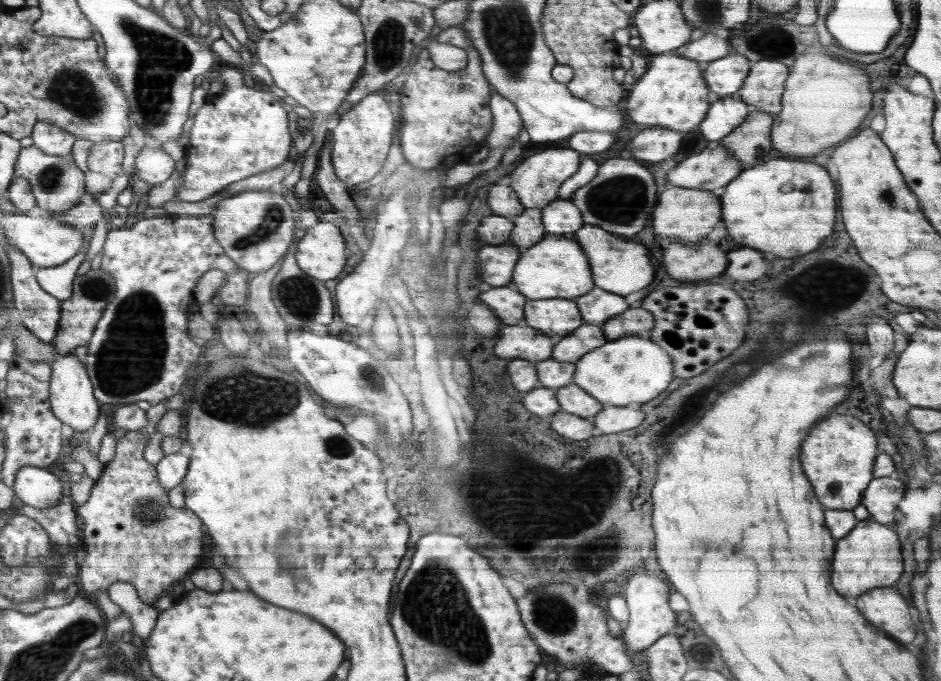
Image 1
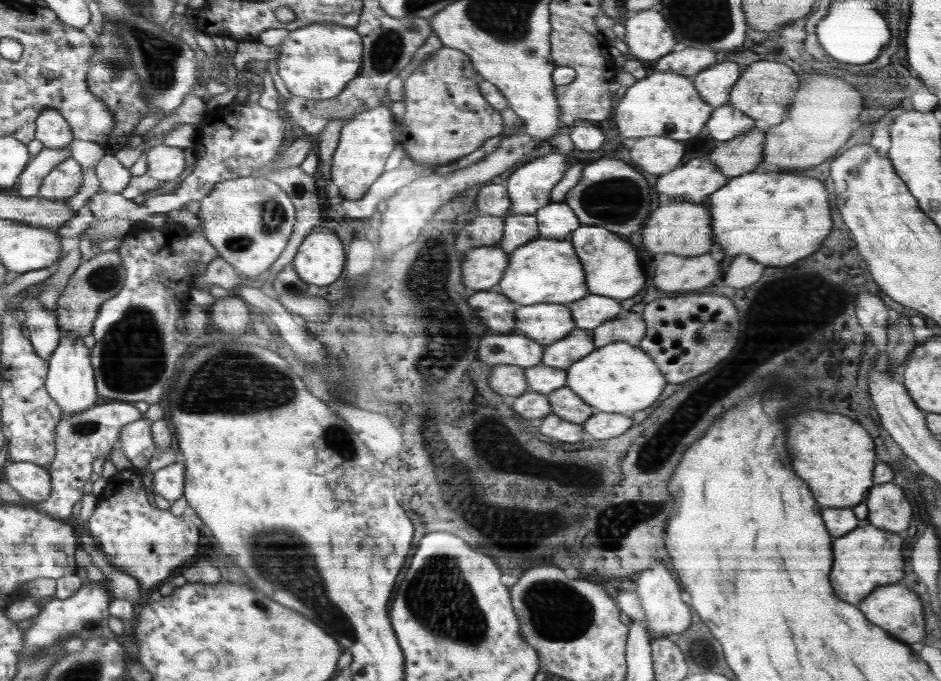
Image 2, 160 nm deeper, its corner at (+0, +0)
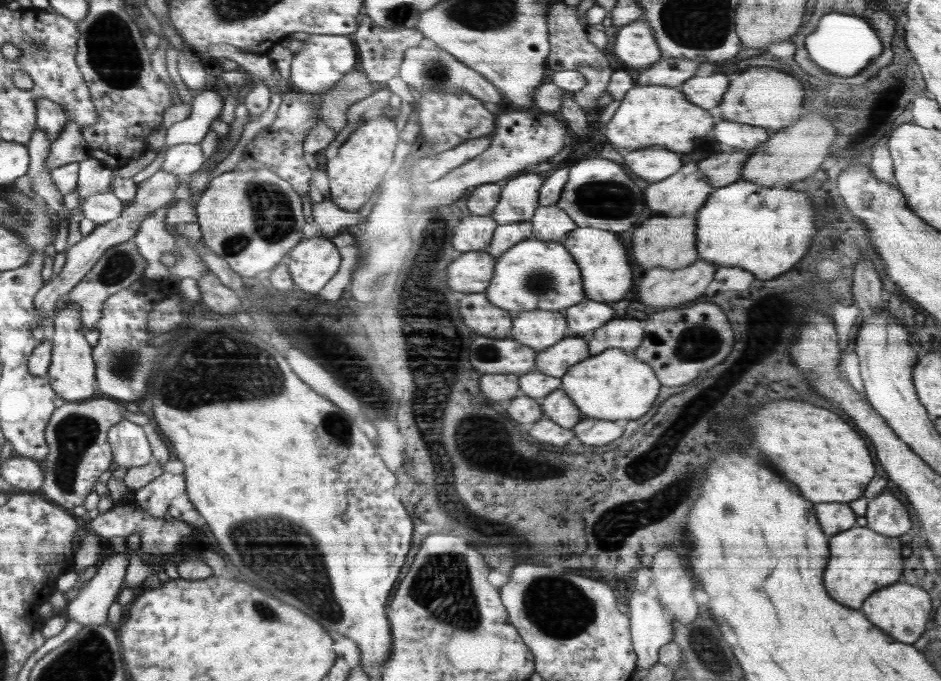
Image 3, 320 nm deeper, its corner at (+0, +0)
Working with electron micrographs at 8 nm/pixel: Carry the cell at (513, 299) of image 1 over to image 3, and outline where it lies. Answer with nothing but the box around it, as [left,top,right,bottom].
[458,292,513,339]

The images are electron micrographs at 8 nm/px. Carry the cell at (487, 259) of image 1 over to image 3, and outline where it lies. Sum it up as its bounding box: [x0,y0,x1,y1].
[447,250,496,293]

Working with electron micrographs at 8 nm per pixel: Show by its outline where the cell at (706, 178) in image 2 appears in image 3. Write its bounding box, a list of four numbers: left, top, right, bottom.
[644,164,714,216]

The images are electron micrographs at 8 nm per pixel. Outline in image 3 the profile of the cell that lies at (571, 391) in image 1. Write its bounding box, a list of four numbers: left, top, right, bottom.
[542,389,582,429]

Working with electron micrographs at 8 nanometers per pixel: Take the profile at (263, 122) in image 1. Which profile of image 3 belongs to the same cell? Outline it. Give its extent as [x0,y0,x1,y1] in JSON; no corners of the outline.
[81,191,123,225]

